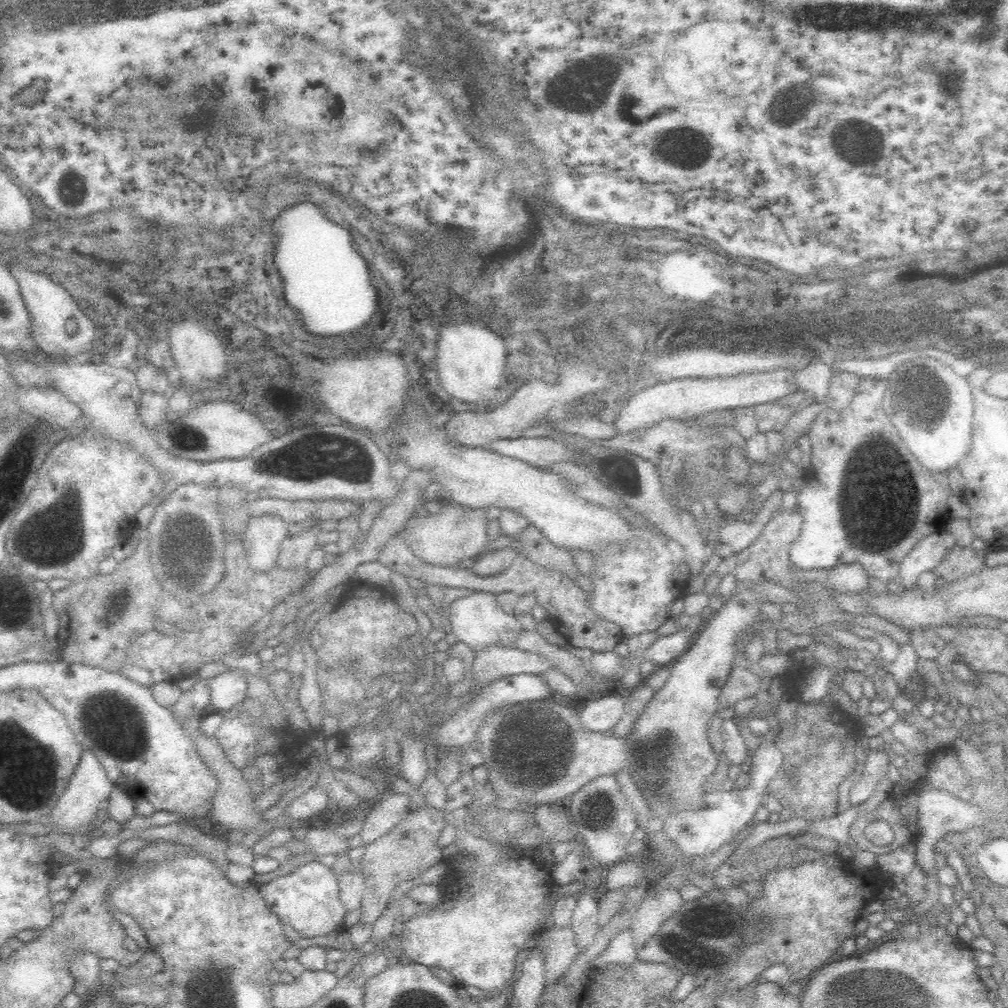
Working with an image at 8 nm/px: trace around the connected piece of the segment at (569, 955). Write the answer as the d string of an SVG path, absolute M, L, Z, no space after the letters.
M570 924L552 926L545 952L545 986L556 984L567 973L579 954L577 940Z

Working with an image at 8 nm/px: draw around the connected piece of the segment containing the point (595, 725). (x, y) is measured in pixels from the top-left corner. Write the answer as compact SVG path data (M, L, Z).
M608 692L589 697L586 706L578 711L582 727L588 728L588 730L593 732L611 733L615 724L622 719L625 701L626 699L622 700L620 696L608 696Z

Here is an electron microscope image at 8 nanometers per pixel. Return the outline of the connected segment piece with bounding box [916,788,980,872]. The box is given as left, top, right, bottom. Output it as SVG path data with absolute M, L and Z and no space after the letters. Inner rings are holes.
M924 790L920 794L920 814L918 814L918 842L916 842L916 864L920 866L924 872L932 872L936 868L936 854L934 845L938 842L939 838L942 838L946 832L950 832L950 828L972 828L972 826L978 826L978 818L980 814L976 816L976 808L968 802L962 802L958 798L952 798L948 792L944 790Z

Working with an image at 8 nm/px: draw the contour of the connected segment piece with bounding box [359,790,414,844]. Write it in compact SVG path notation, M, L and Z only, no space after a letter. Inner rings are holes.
M388 790L378 801L368 811L362 834L359 834L363 844L372 844L395 828L412 811L414 804L410 793L396 793L393 790Z

